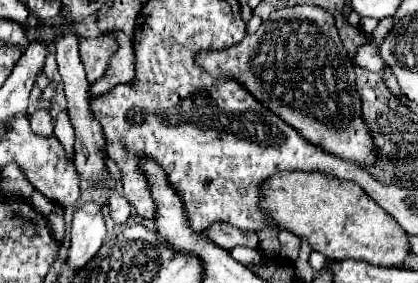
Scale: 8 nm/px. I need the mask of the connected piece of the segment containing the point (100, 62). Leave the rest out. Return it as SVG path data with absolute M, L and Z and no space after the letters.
M103 33L95 39L85 39L83 41L83 65L87 71L87 81L95 83L99 77L105 75L109 67L111 55L117 51L117 41L115 35Z

